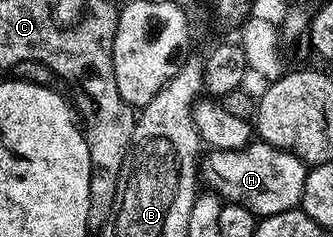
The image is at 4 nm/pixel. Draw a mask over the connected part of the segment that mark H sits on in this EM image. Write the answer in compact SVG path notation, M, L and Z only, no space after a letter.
M253 141L236 151L212 149L207 154L199 164L198 175L203 182L205 179L212 186L209 188L221 200L242 205L258 217L299 208L309 168L298 156L289 151L279 151L277 147L271 147L263 141Z

